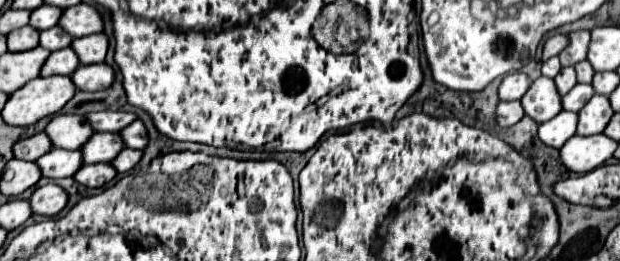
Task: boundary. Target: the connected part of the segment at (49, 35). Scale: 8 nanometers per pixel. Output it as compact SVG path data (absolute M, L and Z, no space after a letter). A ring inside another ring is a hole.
M52 27L52 29L46 29L40 33L40 45L50 49L50 51L58 51L58 49L64 49L68 47L70 43L74 41L72 35L68 35L62 27Z

